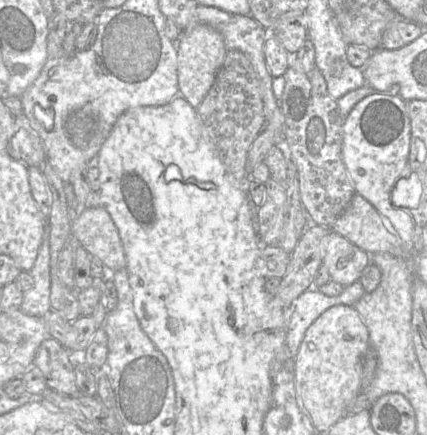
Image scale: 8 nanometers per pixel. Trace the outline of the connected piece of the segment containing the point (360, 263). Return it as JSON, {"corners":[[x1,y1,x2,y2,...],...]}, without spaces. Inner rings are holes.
{"corners":[[331,231,327,236,322,265,328,269,332,281,347,287,361,278,372,263,372,255]]}

